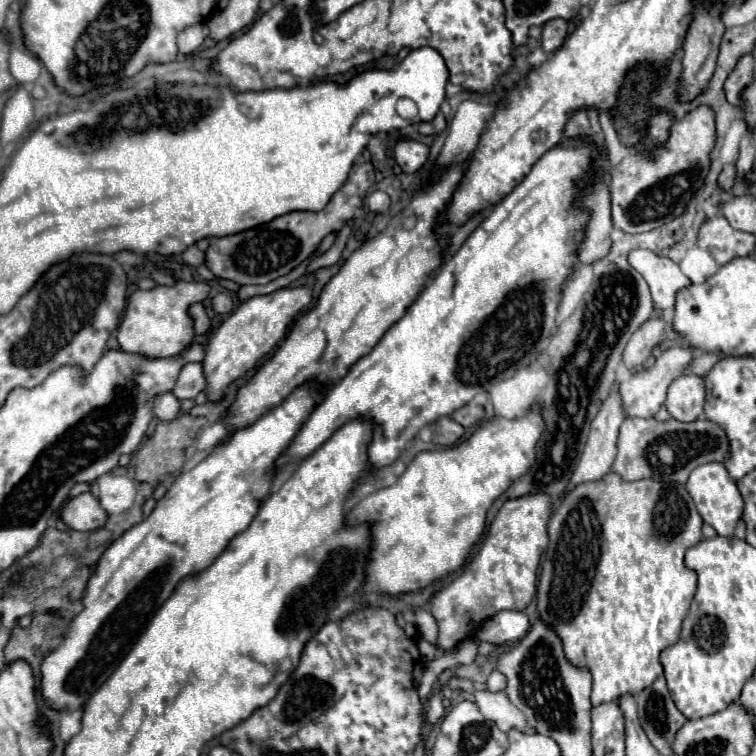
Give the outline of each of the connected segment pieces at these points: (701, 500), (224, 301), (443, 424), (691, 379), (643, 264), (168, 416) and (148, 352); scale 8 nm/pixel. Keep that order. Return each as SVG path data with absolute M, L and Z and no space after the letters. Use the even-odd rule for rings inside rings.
M706 463L706 465L696 467L692 471L688 483L686 483L686 491L694 499L694 505L696 505L698 513L700 513L700 517L704 519L704 523L712 525L718 535L724 535L724 537L734 535L736 521L742 515L744 503L742 503L742 497L740 497L740 491L738 491L736 483L728 477L722 463Z
M218 293L218 295L212 297L212 309L214 309L218 315L230 313L232 307L234 307L234 301L232 301L232 297L226 295L226 293Z
M440 417L436 423L436 435L434 441L438 445L454 445L462 435L464 435L464 427L460 423L456 423L452 417Z
M680 375L668 387L666 409L676 421L696 421L704 405L704 379L696 375Z
M634 249L628 253L628 263L634 267L648 283L654 299L654 307L672 309L676 291L690 285L690 279L680 271L680 267L650 249Z
M166 391L166 393L160 393L154 397L154 405L152 405L152 411L158 419L162 421L172 421L178 417L180 413L180 399L172 393L172 391Z
M176 281L174 287L154 287L150 291L136 291L130 295L128 311L118 327L118 345L126 353L138 353L148 359L166 359L180 355L190 347L194 339L192 319L188 317L188 305L206 299L208 283Z

